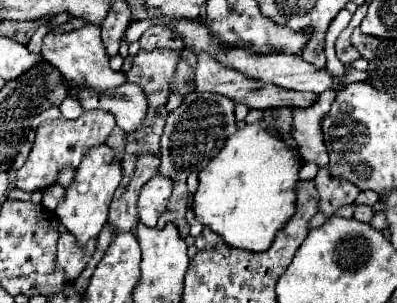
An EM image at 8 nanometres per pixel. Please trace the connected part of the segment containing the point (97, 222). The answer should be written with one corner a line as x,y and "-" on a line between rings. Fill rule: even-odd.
104,143
104,147
92,147
88,155
84,155
84,163
76,167
76,175
72,183
66,187
66,193
58,207
54,209
60,223
76,237
78,243
88,243
94,239
108,219
108,207
122,181
122,165
116,161
116,153

